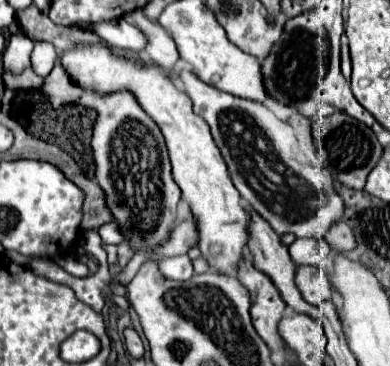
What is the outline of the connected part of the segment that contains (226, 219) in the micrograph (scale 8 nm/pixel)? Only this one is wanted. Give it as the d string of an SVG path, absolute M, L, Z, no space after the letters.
M100 43L74 45L58 55L58 63L66 69L70 81L82 89L96 91L100 95L110 95L124 89L130 91L138 105L154 119L166 139L174 181L182 189L182 197L198 221L198 249L202 251L202 257L208 259L212 269L234 275L248 241L248 211L228 175L226 163L210 135L208 123L194 113L190 97L172 85L168 73L158 63L150 59L132 61L128 57L118 57Z

